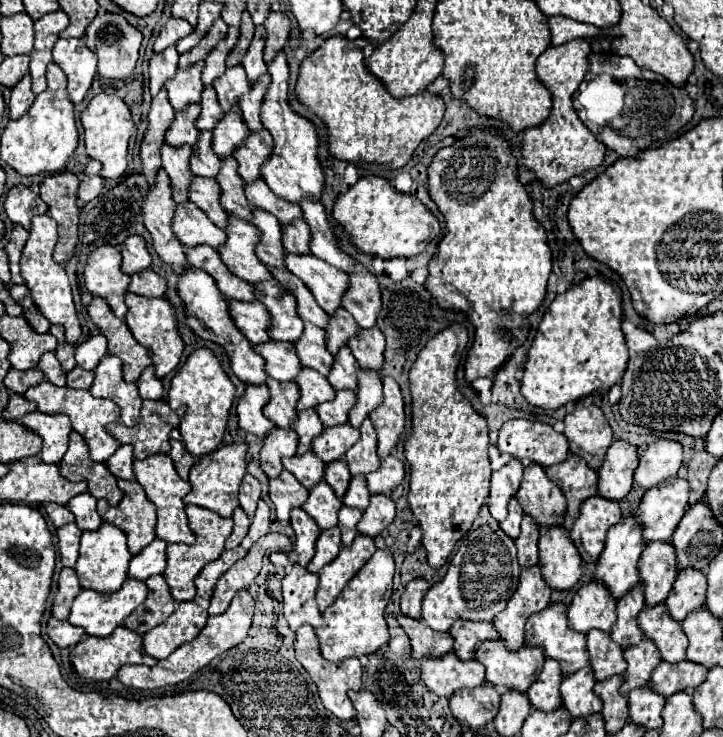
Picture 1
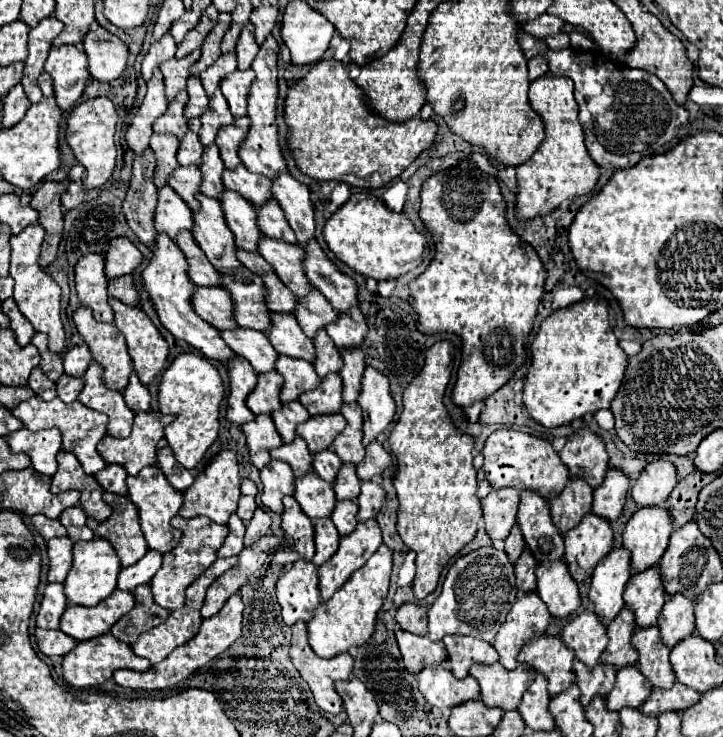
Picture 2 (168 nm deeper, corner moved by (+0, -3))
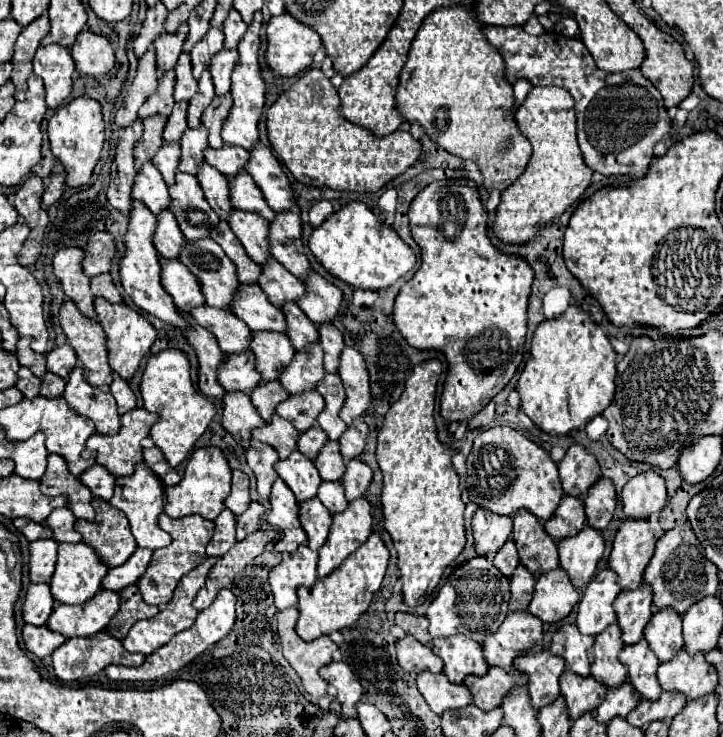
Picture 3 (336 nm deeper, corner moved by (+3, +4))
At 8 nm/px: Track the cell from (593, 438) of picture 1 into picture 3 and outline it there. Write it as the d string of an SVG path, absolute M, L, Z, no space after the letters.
M572 444L558 462L562 488L570 496L582 496L600 478L600 464L582 444Z

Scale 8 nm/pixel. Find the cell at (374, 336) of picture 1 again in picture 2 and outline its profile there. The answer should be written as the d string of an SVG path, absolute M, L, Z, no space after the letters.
M351 307L351 311L339 311L337 321L329 323L325 331L333 339L337 349L361 347L363 337L367 335L367 323L359 307Z

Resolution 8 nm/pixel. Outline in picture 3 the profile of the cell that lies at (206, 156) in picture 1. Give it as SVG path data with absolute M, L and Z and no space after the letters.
M182 100L174 106L174 112L168 118L168 124L166 124L166 130L164 130L164 140L166 142L180 142L182 134L188 130L186 114L188 114L188 102Z

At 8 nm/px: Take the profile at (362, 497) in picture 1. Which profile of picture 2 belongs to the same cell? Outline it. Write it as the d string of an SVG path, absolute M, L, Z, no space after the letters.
M343 463L343 471L339 471L339 479L335 479L335 487L333 487L337 499L357 501L359 485L361 485L361 481L355 473L355 465L353 463Z

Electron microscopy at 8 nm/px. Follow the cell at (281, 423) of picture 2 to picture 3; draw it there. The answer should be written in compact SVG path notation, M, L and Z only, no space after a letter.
M264 382L260 384L260 388L256 388L256 392L250 394L256 410L266 422L272 420L272 416L276 414L276 406L282 400L288 400L288 396L288 390L280 382Z

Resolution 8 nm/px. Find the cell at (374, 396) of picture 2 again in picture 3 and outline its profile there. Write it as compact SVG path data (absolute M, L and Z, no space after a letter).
M344 348L340 362L340 378L346 386L346 404L340 412L340 418L350 426L352 420L360 418L372 404L370 374L368 366L356 348Z

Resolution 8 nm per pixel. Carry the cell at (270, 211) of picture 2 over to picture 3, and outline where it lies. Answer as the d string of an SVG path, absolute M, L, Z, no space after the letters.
M240 172L240 176L236 176L236 180L230 180L230 188L232 188L232 206L234 208L238 208L242 212L258 214L270 222L276 218L276 212L264 202L260 188L254 184L252 176L248 176L246 172Z

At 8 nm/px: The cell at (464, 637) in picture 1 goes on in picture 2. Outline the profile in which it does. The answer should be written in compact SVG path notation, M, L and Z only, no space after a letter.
M447 635L443 639L445 651L451 661L451 673L457 679L463 679L469 675L469 667L473 663L481 665L493 665L499 655L493 649L491 643L485 643L475 637L463 637L463 635Z

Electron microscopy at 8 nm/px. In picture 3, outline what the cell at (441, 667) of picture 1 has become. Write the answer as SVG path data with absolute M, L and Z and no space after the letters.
M422 670L420 676L416 676L416 686L438 716L442 716L446 710L456 710L472 704L472 692L468 692L468 686L452 684L442 672L434 674L430 670Z

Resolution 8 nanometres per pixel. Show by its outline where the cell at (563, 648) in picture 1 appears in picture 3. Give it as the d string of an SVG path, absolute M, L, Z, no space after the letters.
M550 650L526 652L524 656L514 658L514 668L528 674L528 692L536 710L550 704L560 694L558 678L564 666L566 662Z

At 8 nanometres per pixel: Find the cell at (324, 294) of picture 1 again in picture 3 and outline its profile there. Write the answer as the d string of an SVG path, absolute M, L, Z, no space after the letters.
M234 210L228 224L232 226L234 234L238 236L238 240L246 248L248 256L256 264L266 264L272 258L270 242L268 242L268 234L270 234L270 222L268 220L264 220L262 216Z

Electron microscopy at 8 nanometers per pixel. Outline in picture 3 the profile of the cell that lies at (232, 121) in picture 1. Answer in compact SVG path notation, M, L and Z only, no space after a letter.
M204 72L204 76L198 82L198 94L190 100L190 106L188 106L188 126L190 128L198 128L202 124L200 122L202 112L212 104L214 98L216 98L216 92L214 92L210 72Z

